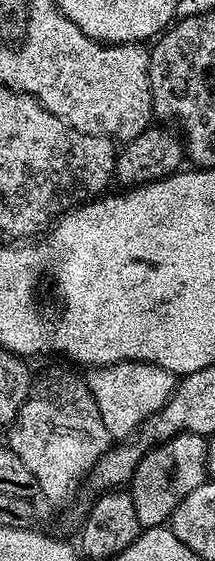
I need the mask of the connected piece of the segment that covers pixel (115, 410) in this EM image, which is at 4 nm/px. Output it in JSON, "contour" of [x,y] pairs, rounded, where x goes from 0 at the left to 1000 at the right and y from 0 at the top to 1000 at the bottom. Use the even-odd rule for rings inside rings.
{"contour":[[[535,645],[507,652],[433,652],[405,661],[400,679],[456,720],[474,756],[493,756],[507,783],[595,784],[707,738],[730,738],[819,697],[823,668],[693,645]]]}

